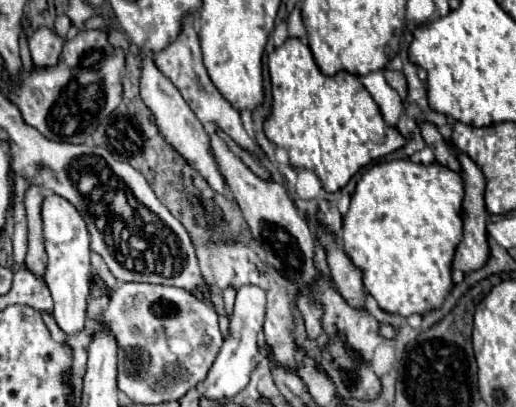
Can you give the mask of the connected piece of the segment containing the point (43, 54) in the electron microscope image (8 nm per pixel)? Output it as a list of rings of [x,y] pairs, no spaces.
[[[41,27],[29,37],[29,49],[35,67],[49,67],[59,61],[61,49],[63,49],[63,39],[57,37],[57,33]]]

